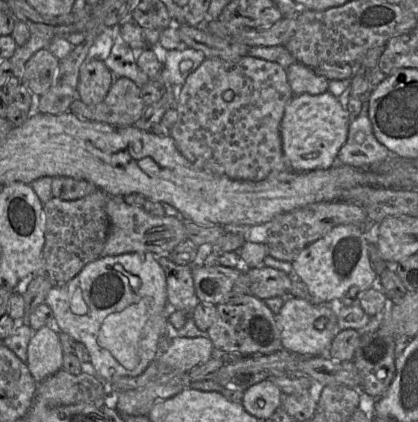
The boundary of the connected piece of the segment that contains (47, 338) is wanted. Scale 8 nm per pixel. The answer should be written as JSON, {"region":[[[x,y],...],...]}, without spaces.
{"region":[[[43,326],[34,332],[26,365],[37,384],[54,375],[63,364],[63,350],[56,328]]]}

